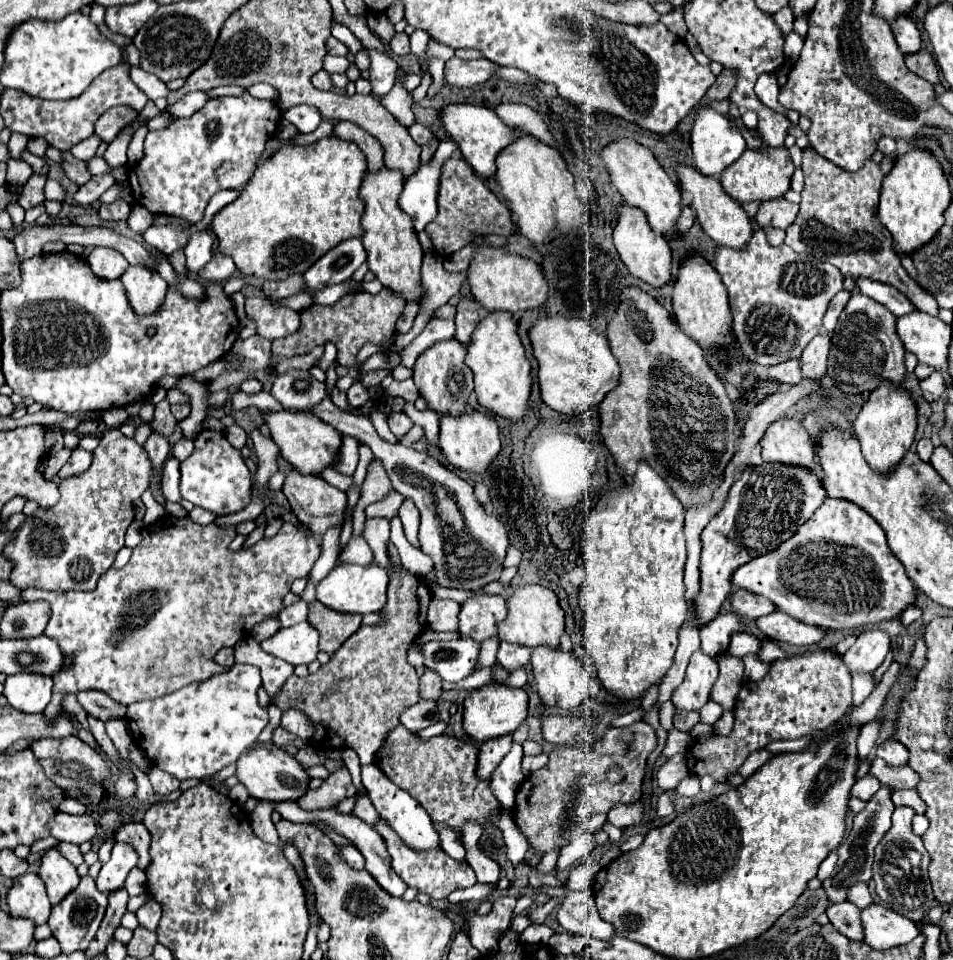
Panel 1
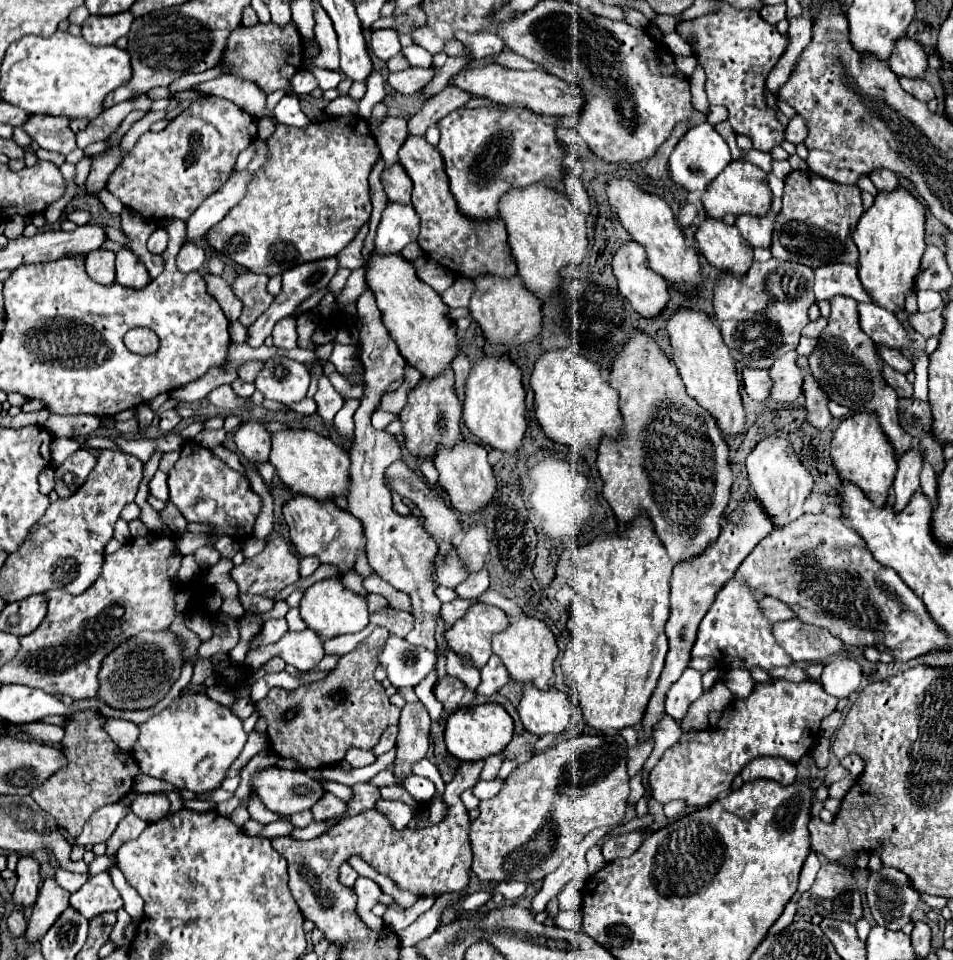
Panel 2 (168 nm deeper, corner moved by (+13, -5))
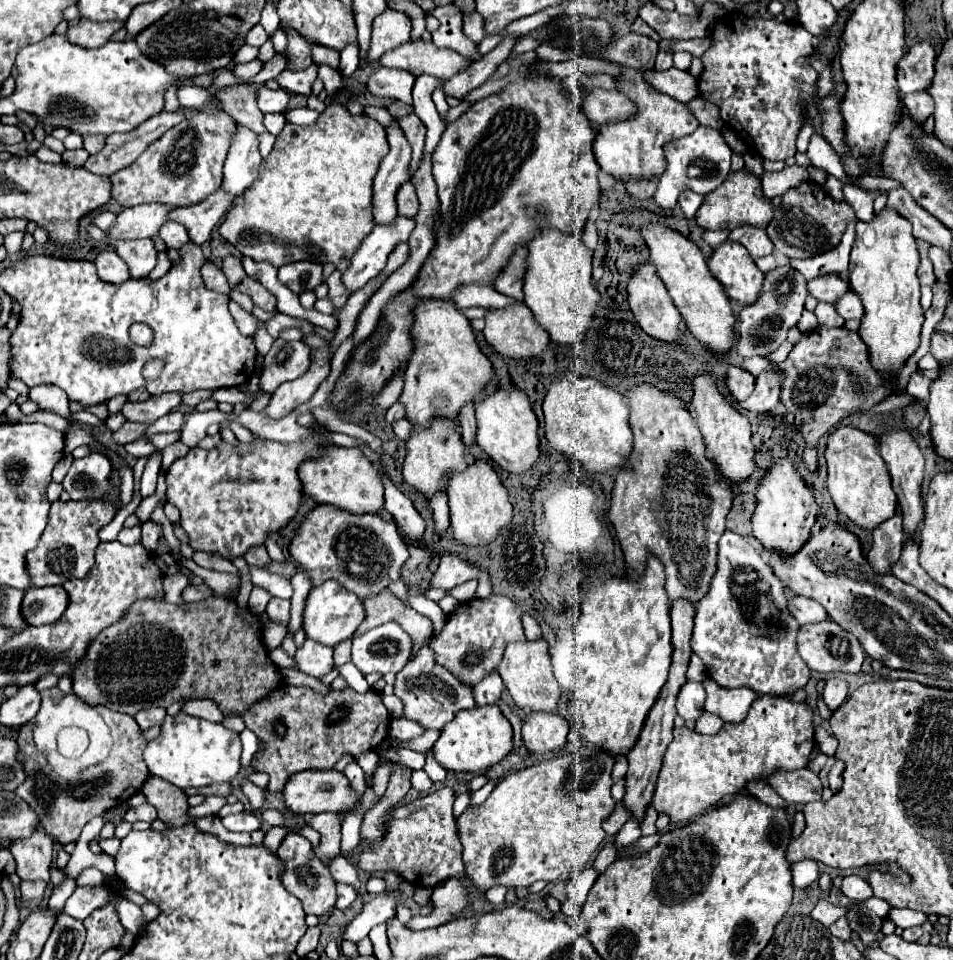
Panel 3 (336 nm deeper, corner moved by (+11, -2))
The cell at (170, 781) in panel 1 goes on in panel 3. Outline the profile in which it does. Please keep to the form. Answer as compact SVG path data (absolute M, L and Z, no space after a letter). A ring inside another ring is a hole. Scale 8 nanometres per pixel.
M149 802L137 806L137 808L131 808L125 816L127 822L137 822L137 820L145 820L145 822L153 822L157 818L157 808L151 806Z

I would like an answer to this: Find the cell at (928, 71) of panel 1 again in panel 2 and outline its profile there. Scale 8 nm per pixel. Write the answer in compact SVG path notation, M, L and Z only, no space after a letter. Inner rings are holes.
M901 79L901 87L909 95L913 95L915 99L919 99L923 103L927 103L927 101L931 101L935 97L931 85L927 81L923 81L923 79Z

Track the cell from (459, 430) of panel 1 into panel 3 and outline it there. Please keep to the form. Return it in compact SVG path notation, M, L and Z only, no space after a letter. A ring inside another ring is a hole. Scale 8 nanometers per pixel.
M475 460L463 472L451 474L451 482L447 486L449 510L451 510L451 530L453 538L463 544L489 544L495 540L497 532L509 524L513 516L513 506L509 502L507 490L501 484L499 474L487 460Z

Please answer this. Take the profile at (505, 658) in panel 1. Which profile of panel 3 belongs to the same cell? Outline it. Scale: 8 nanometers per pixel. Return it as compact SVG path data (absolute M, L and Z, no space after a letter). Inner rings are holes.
M491 672L487 678L483 678L479 684L473 686L473 692L475 692L475 702L479 706L485 706L485 704L495 704L501 694L503 694L505 686L499 678L499 672Z

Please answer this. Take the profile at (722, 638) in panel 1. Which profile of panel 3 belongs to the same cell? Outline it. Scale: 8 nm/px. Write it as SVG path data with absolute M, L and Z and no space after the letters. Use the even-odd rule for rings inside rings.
M725 530L719 540L717 572L709 584L707 594L697 604L695 630L691 638L691 650L705 662L707 676L719 686L749 686L757 694L791 696L797 688L803 688L807 684L811 670L797 654L795 634L799 630L799 624L787 610L787 596L783 590L783 584L775 578L765 556L755 550L755 546L751 546L743 536Z

